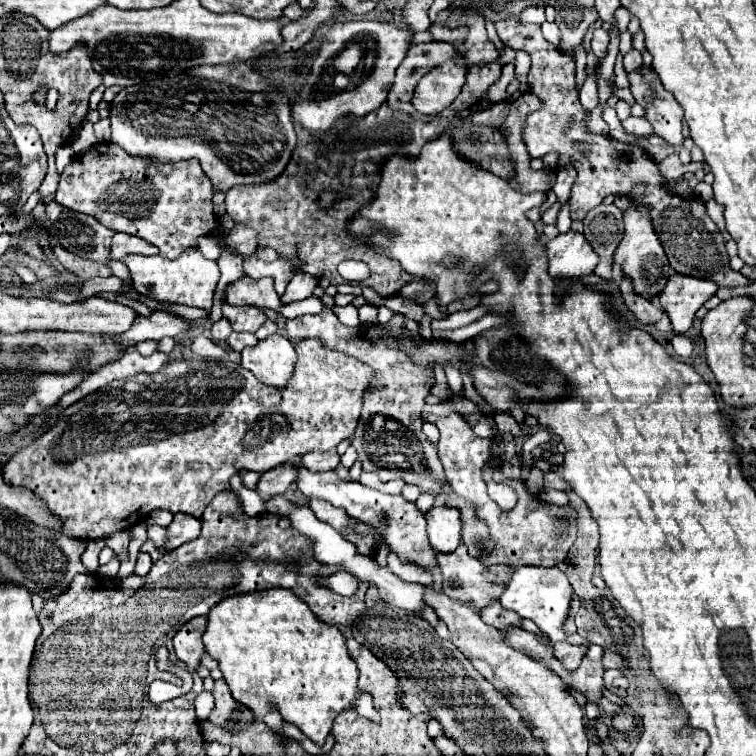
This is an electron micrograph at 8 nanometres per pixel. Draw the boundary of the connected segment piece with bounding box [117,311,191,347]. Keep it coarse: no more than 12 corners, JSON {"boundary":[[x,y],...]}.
{"boundary":[[155,311],[139,317],[123,347],[147,339],[179,337],[191,323],[179,315]]}

